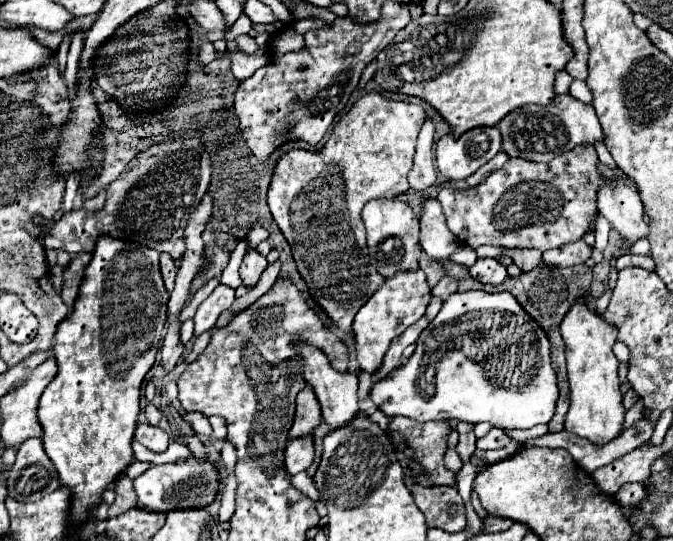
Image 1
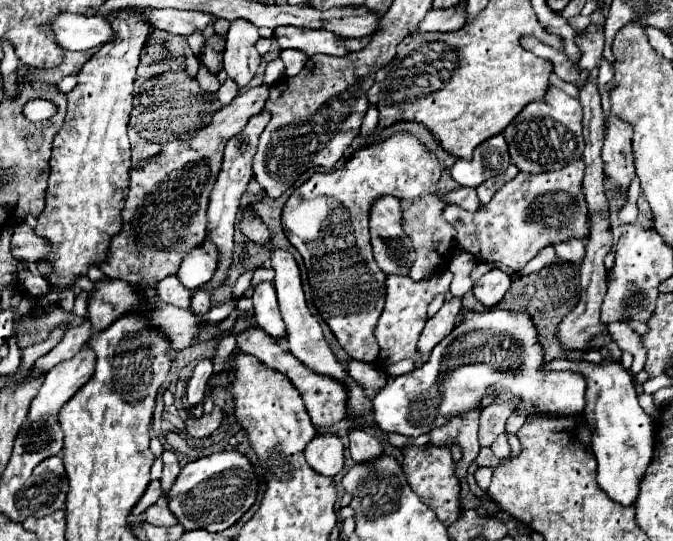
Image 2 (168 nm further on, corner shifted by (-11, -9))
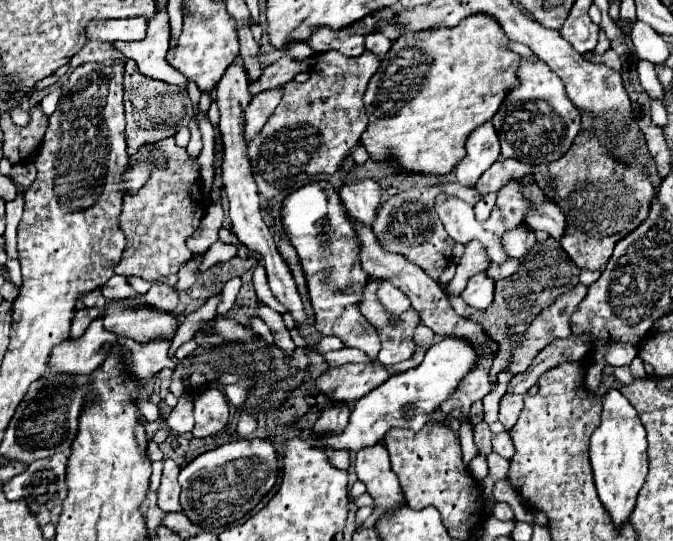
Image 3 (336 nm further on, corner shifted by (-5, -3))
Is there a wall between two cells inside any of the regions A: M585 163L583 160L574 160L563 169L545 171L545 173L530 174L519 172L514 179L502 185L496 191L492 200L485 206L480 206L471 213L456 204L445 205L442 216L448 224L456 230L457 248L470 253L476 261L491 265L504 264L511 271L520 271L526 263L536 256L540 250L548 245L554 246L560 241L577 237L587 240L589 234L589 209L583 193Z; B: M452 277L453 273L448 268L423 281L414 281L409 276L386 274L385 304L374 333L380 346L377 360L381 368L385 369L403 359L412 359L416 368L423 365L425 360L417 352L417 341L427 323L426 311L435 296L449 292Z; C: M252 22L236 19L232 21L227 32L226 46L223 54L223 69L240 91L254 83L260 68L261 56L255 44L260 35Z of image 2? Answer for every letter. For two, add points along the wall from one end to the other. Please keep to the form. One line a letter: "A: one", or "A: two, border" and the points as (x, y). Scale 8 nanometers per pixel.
A: one
B: one
C: one

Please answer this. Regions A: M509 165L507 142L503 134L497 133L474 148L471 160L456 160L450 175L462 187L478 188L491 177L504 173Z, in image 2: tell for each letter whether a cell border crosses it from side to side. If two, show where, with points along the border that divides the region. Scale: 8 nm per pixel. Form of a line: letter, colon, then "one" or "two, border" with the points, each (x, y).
A: one

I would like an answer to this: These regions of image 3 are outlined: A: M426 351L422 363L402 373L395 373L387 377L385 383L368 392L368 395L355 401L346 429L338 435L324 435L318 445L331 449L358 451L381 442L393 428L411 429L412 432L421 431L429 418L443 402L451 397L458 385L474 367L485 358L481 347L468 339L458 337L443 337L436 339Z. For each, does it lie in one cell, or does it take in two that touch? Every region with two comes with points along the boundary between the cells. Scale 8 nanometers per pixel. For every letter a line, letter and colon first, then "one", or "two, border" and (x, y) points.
A: one

